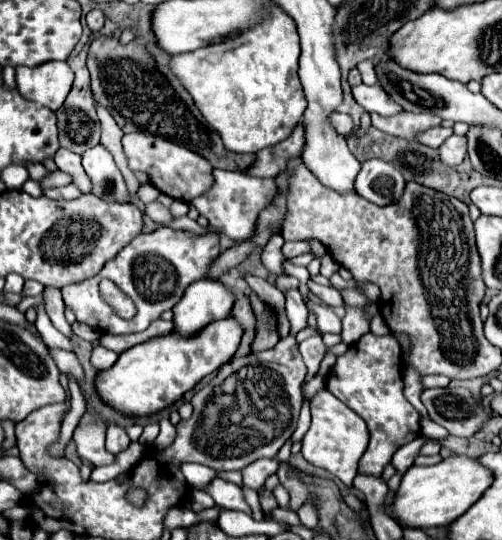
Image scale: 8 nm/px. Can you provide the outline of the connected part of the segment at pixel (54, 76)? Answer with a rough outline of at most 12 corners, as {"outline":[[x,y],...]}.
{"outline":[[67,61],[17,67],[19,93],[53,111],[73,85]]}

